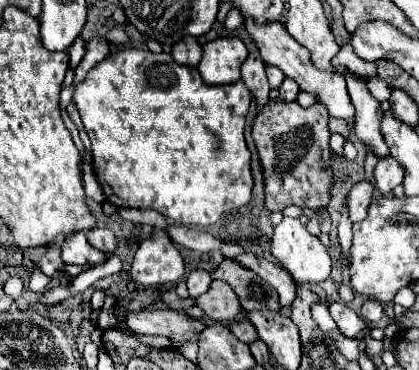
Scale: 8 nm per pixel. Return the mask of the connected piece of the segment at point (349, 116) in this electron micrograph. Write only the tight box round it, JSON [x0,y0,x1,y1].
[243,16,355,124]

